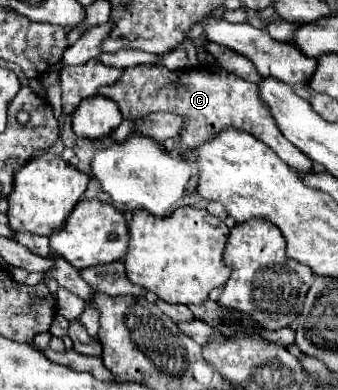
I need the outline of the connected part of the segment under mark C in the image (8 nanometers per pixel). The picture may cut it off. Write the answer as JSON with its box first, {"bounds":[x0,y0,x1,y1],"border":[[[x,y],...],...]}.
{"bounds":[98,65,312,173],"border":[[[136,65],[128,67],[122,73],[122,79],[114,83],[114,87],[102,87],[98,91],[102,97],[114,99],[124,115],[124,119],[130,117],[142,117],[148,113],[158,111],[174,111],[186,117],[186,127],[182,129],[182,145],[188,149],[196,149],[210,141],[218,131],[226,127],[234,127],[238,131],[246,131],[266,143],[284,163],[288,163],[292,169],[308,173],[312,169],[310,159],[302,155],[292,143],[286,143],[282,139],[282,133],[276,125],[276,121],[270,115],[270,109],[260,99],[260,89],[254,83],[248,83],[228,71],[214,71],[214,69],[198,69],[198,71],[166,71],[158,65]]]}

